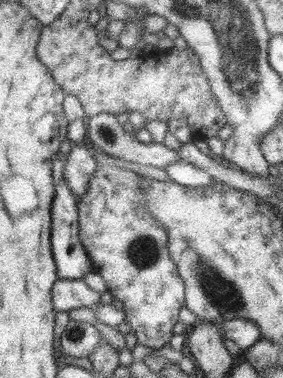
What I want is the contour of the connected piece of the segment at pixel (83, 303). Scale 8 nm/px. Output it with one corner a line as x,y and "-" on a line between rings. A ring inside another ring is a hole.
82,279
58,280
53,284
52,302
56,312
68,312
74,308
94,309
101,293
94,291

